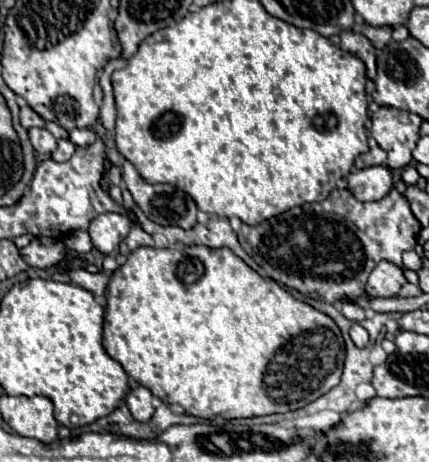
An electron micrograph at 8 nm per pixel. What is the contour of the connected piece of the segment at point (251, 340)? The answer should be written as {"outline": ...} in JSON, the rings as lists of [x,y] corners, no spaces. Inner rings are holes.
{"outline":[[[139,247],[127,257],[125,265],[121,265],[111,275],[107,289],[109,289],[109,295],[107,295],[107,309],[105,309],[105,323],[103,323],[103,347],[107,355],[115,359],[129,377],[133,377],[137,383],[147,387],[163,403],[169,403],[169,405],[177,403],[189,415],[215,421],[217,417],[247,419],[247,417],[261,417],[261,415],[273,415],[273,413],[287,413],[287,411],[295,411],[313,403],[315,399],[325,395],[329,389],[333,389],[341,381],[341,371],[345,363],[345,341],[337,323],[333,323],[333,319],[325,315],[323,311],[317,311],[309,303],[295,299],[289,291],[285,291],[273,279],[263,279],[257,271],[247,267],[229,249],[191,247],[185,253],[179,253],[175,249]]]}

